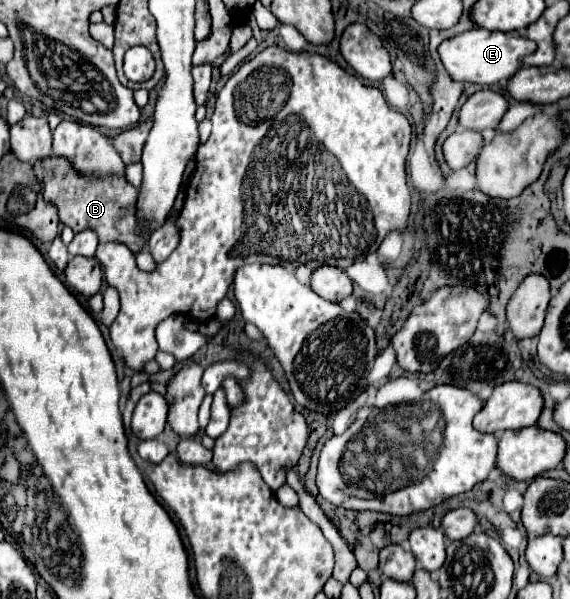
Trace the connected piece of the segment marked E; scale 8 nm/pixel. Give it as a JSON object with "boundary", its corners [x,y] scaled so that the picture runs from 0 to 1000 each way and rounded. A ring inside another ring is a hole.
{"boundary":[[[832,47],[772,73],[772,97],[796,134],[835,137],[853,144],[874,140],[881,134],[891,137],[916,114],[916,97],[933,87],[940,87],[940,70],[933,70],[930,63],[923,63],[919,53],[909,50],[860,53],[860,50]]]}

